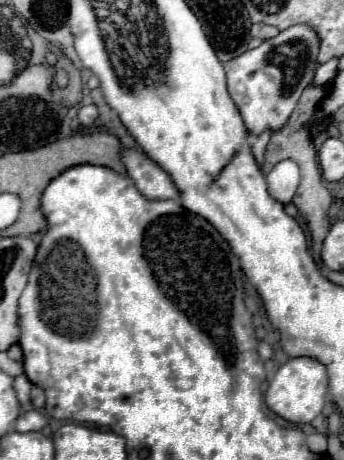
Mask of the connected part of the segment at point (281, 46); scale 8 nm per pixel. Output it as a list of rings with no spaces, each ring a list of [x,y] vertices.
[[[292,26],[276,38],[262,42],[258,48],[226,62],[228,92],[238,106],[250,134],[260,136],[264,130],[278,132],[288,122],[302,90],[312,82],[318,68],[318,36],[308,26]]]

